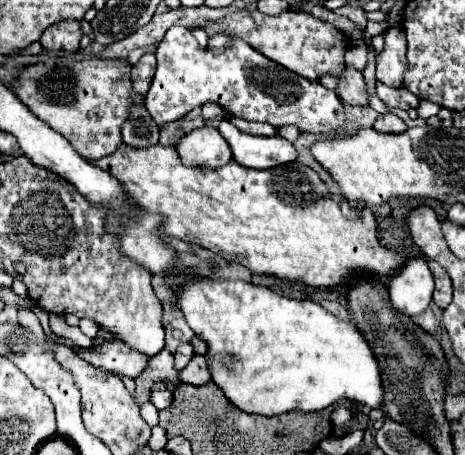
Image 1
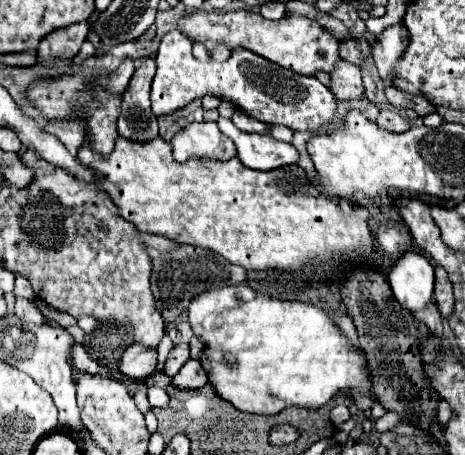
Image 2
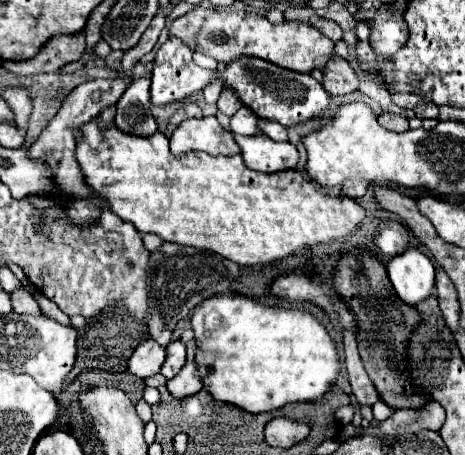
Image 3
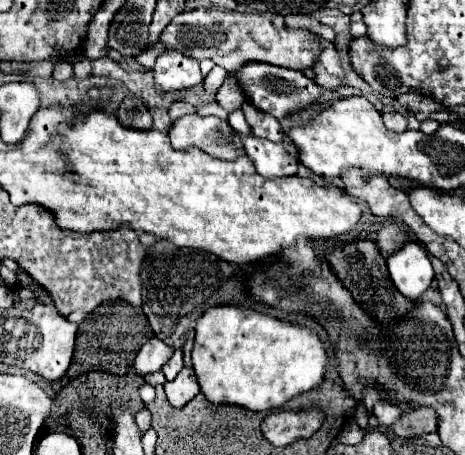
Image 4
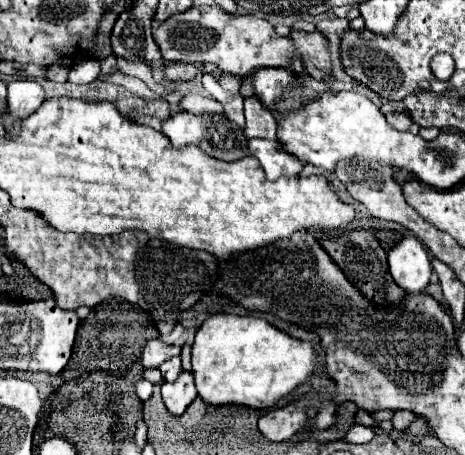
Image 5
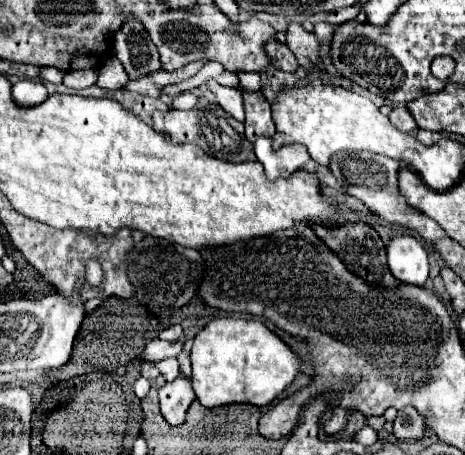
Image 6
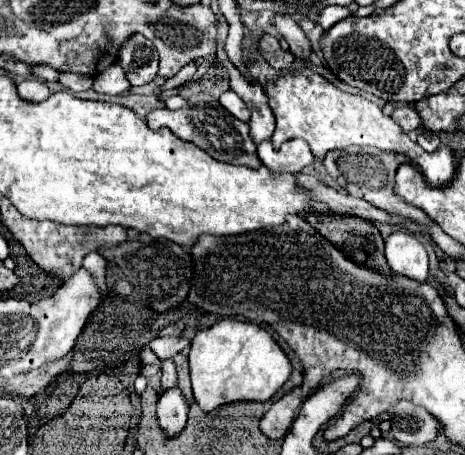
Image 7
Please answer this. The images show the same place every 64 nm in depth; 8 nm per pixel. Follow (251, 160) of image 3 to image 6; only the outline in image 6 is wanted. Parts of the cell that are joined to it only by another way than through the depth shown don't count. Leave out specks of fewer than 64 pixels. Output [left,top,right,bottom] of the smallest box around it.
[172,92,310,180]

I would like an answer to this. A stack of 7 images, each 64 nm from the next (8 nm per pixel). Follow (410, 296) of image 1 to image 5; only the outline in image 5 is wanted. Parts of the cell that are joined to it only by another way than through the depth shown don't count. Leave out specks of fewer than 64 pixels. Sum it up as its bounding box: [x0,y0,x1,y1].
[388,236,432,294]

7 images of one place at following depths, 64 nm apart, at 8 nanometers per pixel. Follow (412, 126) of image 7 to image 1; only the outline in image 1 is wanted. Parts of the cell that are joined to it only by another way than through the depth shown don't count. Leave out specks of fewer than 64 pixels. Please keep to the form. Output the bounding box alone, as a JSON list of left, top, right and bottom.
[374,114,408,132]

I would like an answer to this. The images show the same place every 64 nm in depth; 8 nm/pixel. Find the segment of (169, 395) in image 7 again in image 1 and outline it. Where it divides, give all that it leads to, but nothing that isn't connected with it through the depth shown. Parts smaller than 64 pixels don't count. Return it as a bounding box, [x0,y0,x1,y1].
[180,354,210,384]

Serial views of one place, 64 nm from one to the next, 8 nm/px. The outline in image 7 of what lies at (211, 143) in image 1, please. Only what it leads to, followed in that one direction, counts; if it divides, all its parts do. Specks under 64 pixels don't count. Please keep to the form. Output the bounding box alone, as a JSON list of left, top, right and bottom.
[146,94,260,168]

